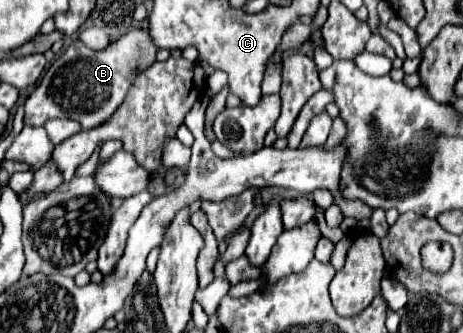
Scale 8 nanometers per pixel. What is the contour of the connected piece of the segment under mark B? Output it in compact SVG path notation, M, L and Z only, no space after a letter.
M145 29L127 31L113 47L105 51L93 51L81 41L73 41L45 71L35 91L25 101L25 125L45 125L55 117L67 117L81 123L81 129L93 129L109 119L109 115L121 105L129 83L129 71L145 71L155 61L157 47Z

